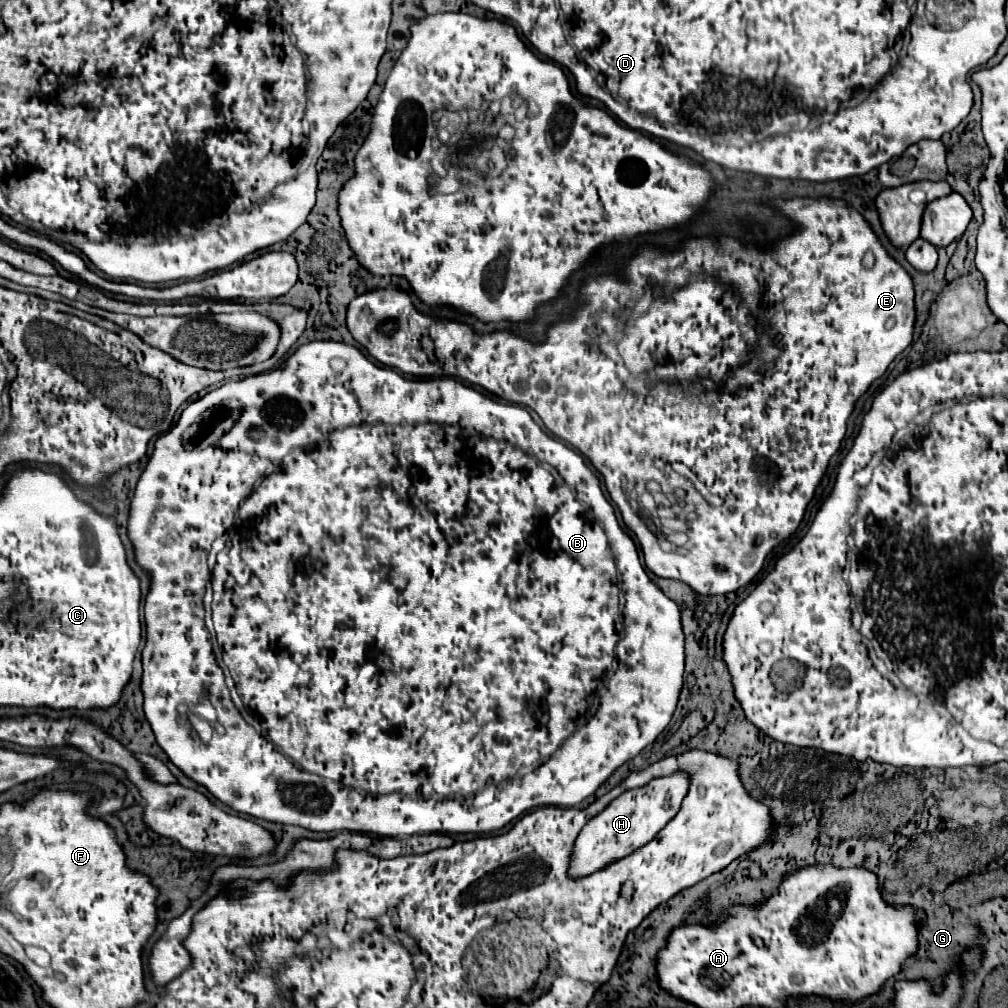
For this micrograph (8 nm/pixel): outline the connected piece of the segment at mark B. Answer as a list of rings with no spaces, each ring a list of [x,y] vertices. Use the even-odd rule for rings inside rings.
[[[309,342],[287,356],[279,368],[231,380],[229,384],[191,402],[183,410],[179,422],[155,442],[155,450],[131,500],[127,536],[133,544],[137,564],[149,574],[149,592],[145,598],[147,640],[141,654],[141,692],[145,696],[145,718],[153,728],[157,744],[185,776],[205,786],[217,800],[235,812],[261,820],[301,826],[315,832],[349,830],[401,839],[425,832],[489,834],[501,830],[511,820],[533,808],[571,808],[593,796],[619,766],[633,760],[645,746],[655,742],[655,738],[667,728],[683,686],[685,654],[679,608],[643,570],[635,542],[621,530],[611,504],[601,492],[600,479],[583,462],[583,458],[565,443],[547,436],[521,406],[491,400],[451,376],[430,379],[401,376],[391,368],[373,364],[355,346],[345,342]],[[237,404],[241,404],[243,412],[235,426],[225,432],[225,418],[221,412],[223,408],[237,408]],[[251,494],[255,494],[253,516],[249,516],[245,524],[237,524],[241,518],[237,516],[237,508]],[[229,526],[237,526],[241,532],[237,532],[237,536],[229,536],[225,544],[225,536],[217,536],[221,536]],[[207,562],[213,569],[211,582],[208,583]],[[219,665],[227,676],[226,669],[229,669],[237,694],[251,714],[257,716],[267,736],[261,736],[261,732],[243,720],[229,696]],[[203,690],[207,690],[217,710],[217,726],[223,728],[215,730],[207,744],[196,737],[187,716],[180,714],[181,711],[190,711],[182,704],[195,702]]]

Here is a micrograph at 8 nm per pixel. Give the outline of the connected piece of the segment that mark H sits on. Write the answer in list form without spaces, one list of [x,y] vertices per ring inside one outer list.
[[[673,774],[673,776],[651,780],[647,786],[623,792],[619,798],[615,798],[599,816],[589,820],[589,824],[581,830],[573,850],[571,876],[591,874],[603,868],[605,864],[619,860],[631,854],[633,850],[645,846],[649,840],[653,840],[655,834],[679,812],[687,788],[689,788],[689,776]]]

